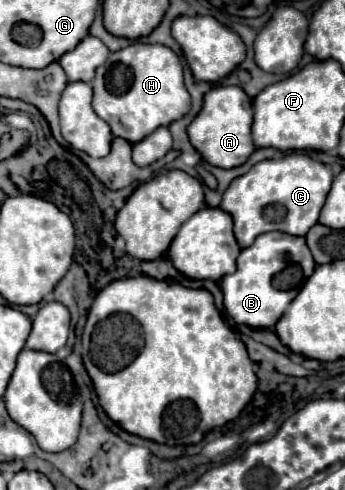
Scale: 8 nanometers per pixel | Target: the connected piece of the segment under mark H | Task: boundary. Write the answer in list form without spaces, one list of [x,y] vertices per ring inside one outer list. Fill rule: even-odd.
[[[135,43],[111,53],[93,79],[93,109],[111,127],[115,137],[137,143],[157,127],[181,119],[191,109],[191,97],[183,85],[179,57],[165,45]]]

